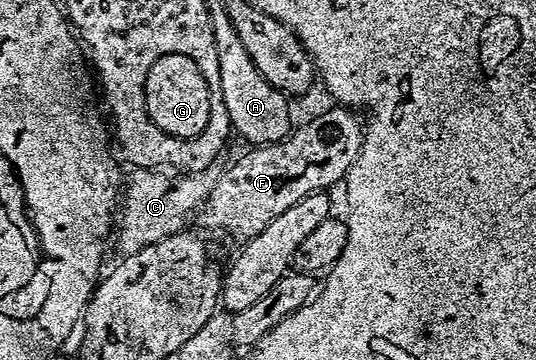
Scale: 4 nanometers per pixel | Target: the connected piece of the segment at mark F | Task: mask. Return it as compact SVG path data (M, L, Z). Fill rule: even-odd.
M337 104L332 107L334 110L329 110L326 114L321 114L318 118L310 120L306 126L301 126L292 131L289 137L283 139L281 142L273 142L270 146L259 146L256 148L249 148L249 151L238 160L234 166L229 166L217 178L217 183L209 190L209 199L203 202L203 210L205 206L205 222L213 230L222 230L225 234L230 234L233 238L238 238L238 243L244 244L250 238L259 236L259 232L263 232L263 228L267 228L267 224L271 224L271 220L275 220L275 216L280 216L283 212L287 212L287 208L291 208L291 204L299 204L299 200L303 200L309 194L319 194L328 191L328 186L344 183L345 174L351 168L351 164L355 164L355 160L359 156L359 148L361 147L361 139L363 137L363 122L352 109L346 108L344 105Z

